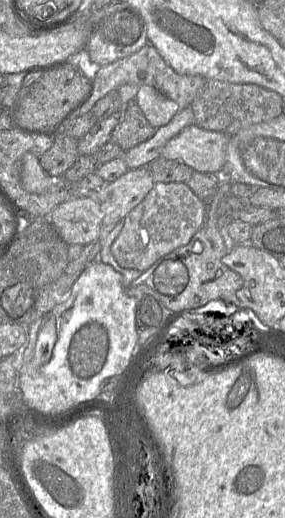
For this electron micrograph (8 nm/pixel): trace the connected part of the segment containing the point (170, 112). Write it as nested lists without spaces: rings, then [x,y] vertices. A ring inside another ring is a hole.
[[[149,85],[139,87],[135,101],[152,127],[167,125],[181,110],[178,103]]]

